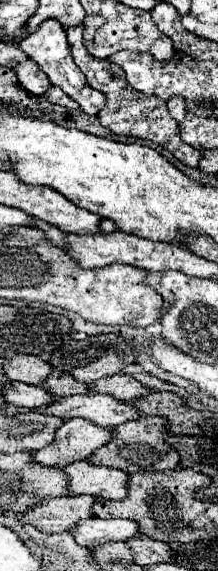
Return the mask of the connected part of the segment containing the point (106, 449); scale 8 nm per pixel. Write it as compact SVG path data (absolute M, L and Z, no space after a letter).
M142 415L142 419L122 423L114 427L116 437L94 451L92 463L96 465L106 465L106 467L116 467L126 473L140 473L140 471L166 471L166 469L176 469L180 463L178 451L166 443L168 437L168 421L162 417L148 417Z

